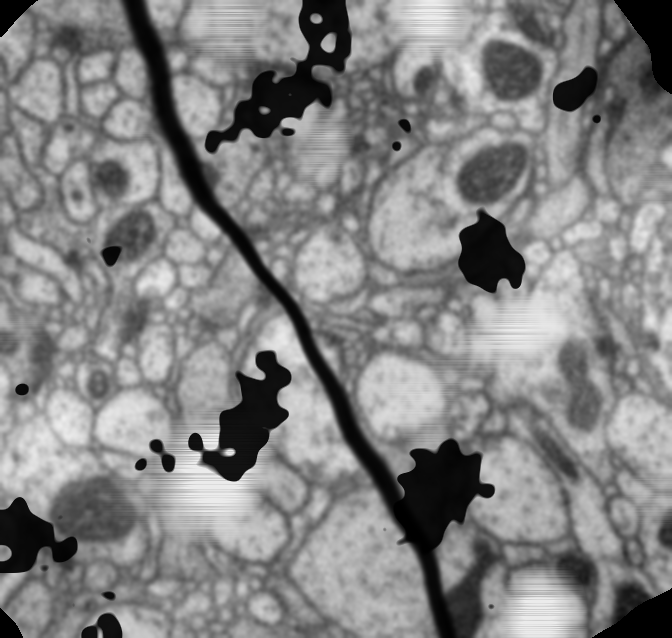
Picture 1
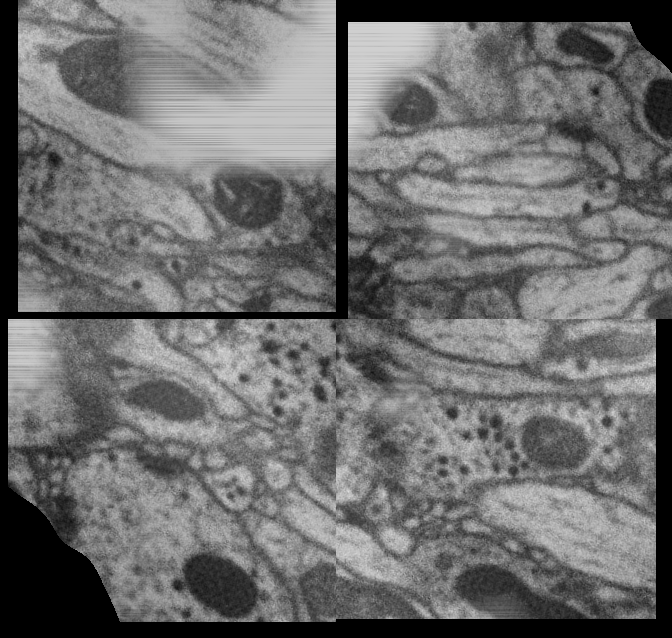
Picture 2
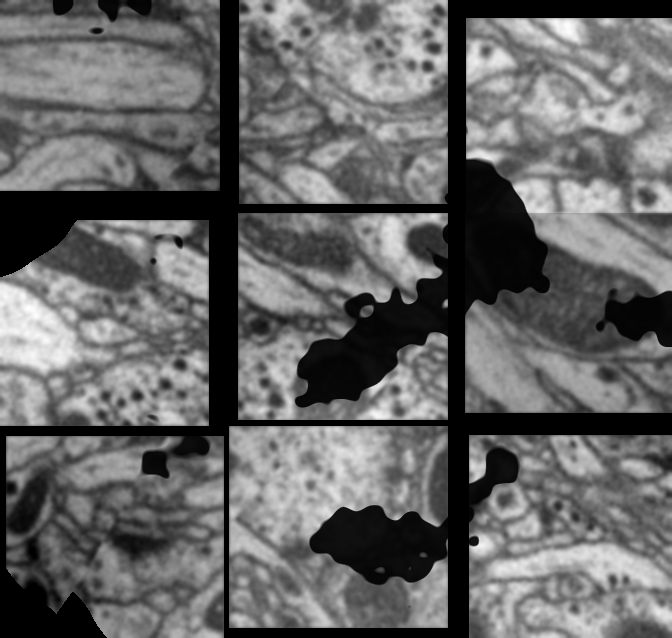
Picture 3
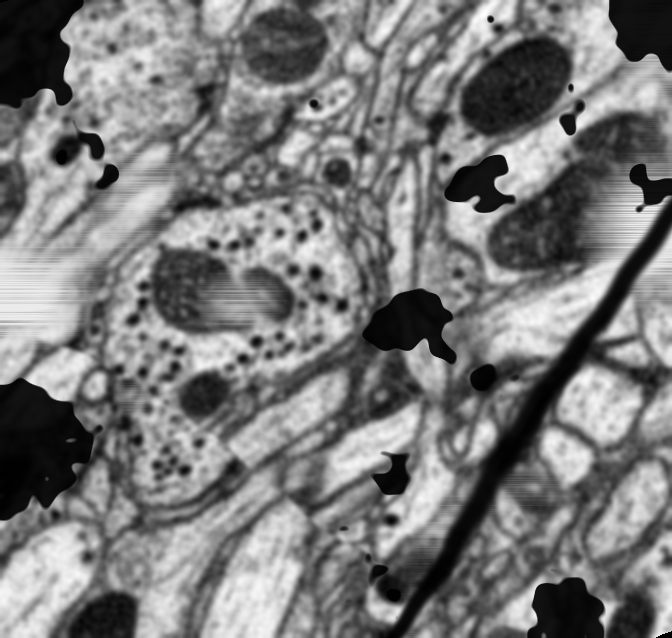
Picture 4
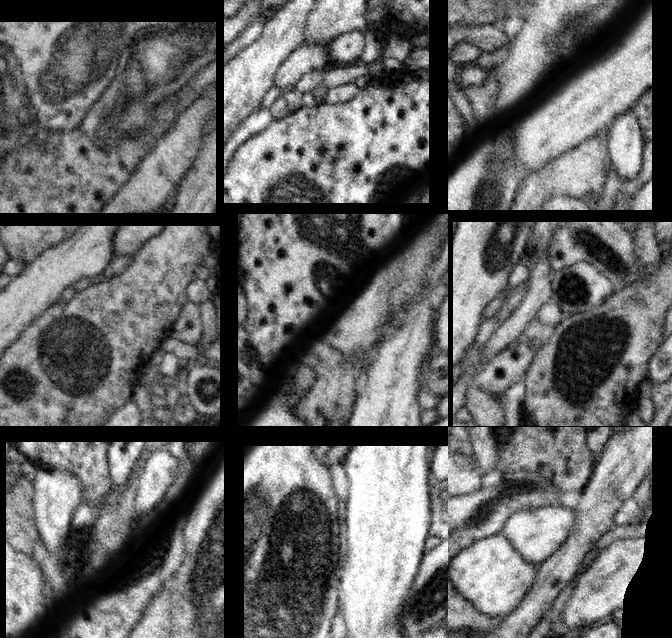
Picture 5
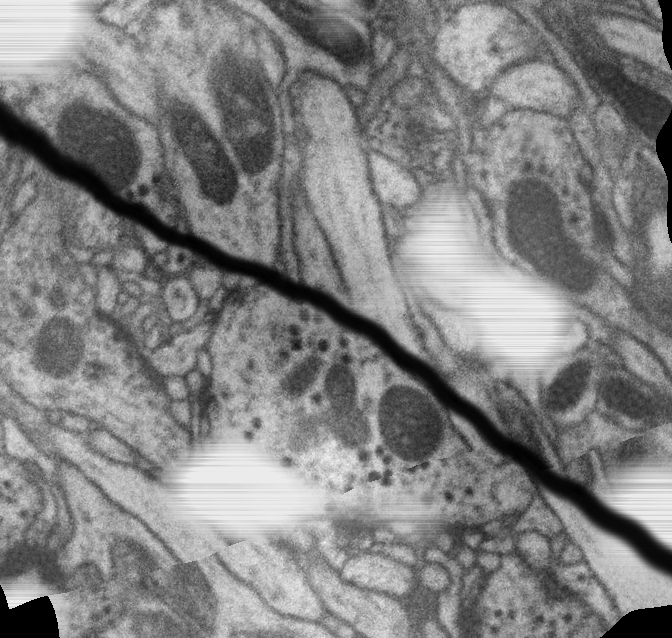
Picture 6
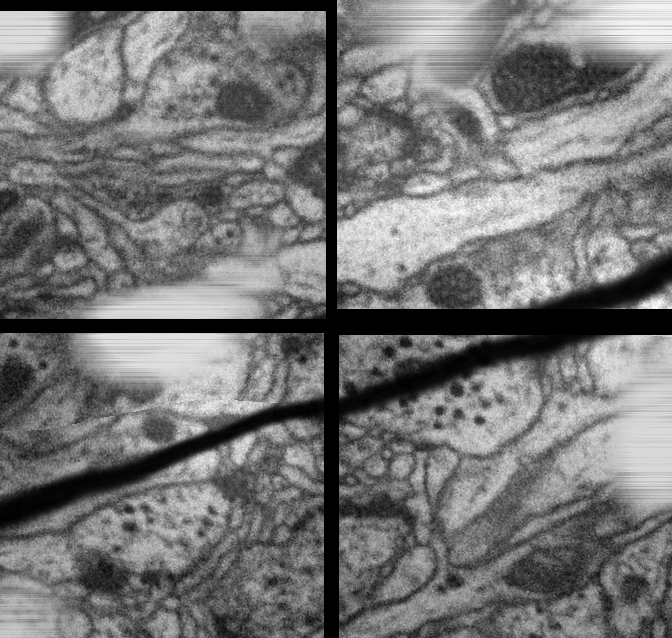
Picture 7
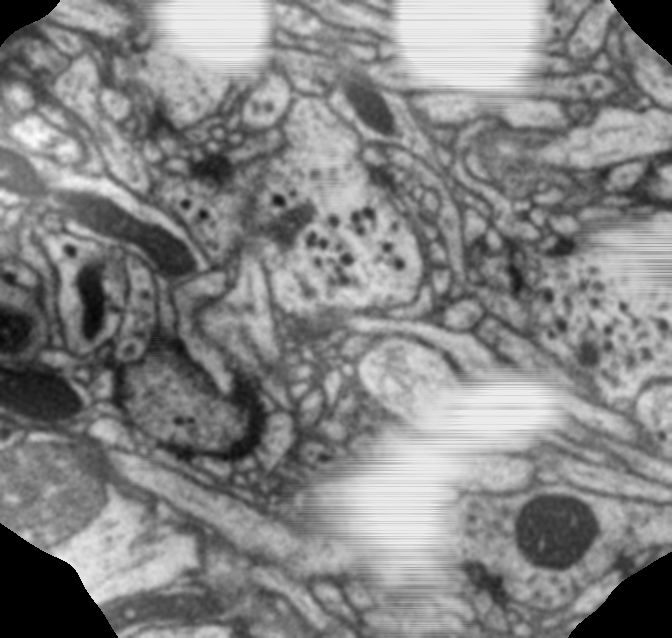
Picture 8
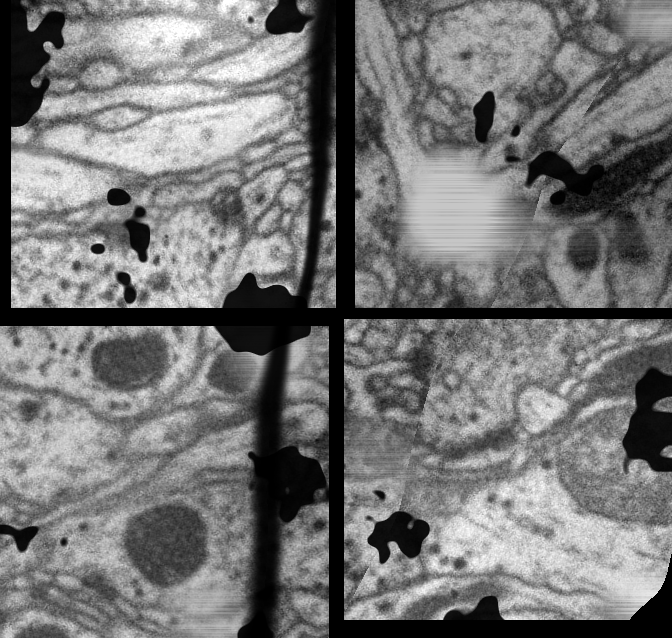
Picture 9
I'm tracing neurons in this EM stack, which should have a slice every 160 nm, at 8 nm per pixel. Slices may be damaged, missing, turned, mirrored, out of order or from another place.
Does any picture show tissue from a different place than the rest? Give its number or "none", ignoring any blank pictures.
1

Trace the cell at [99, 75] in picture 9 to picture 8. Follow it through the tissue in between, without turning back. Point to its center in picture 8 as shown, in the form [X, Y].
[588, 37]

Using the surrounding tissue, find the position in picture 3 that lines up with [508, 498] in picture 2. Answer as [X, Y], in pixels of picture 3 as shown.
[113, 363]

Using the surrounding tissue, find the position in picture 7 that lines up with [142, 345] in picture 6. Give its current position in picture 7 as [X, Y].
[316, 497]

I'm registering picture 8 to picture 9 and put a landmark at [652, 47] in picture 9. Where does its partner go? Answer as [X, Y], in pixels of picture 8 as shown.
[0, 70]

